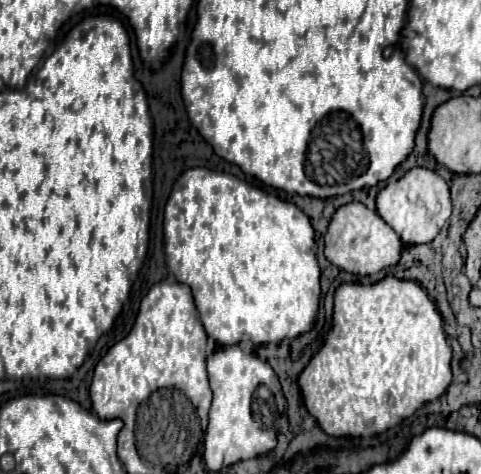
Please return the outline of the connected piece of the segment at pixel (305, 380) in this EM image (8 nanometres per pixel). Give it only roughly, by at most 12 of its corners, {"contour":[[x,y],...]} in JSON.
{"contour":[[414,280],[344,282],[298,374],[332,436],[442,396],[452,348]]}

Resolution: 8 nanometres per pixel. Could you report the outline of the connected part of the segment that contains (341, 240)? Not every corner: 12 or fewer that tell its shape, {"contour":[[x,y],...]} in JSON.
{"contour":[[362,202],[340,206],[326,258],[352,274],[400,260],[398,234]]}

